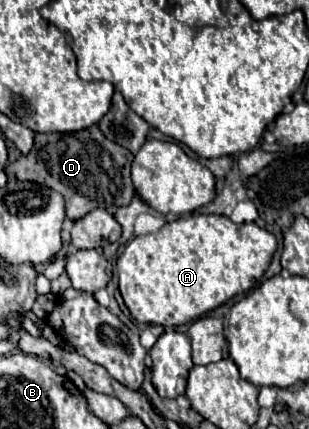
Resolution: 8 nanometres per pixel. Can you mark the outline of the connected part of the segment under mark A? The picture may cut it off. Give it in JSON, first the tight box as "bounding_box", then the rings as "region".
{"bounding_box":[117,215,275,327],"region":[[[183,215],[177,221],[165,223],[157,233],[133,237],[127,243],[125,251],[117,259],[119,291],[131,317],[139,323],[159,323],[163,327],[191,323],[217,309],[231,297],[253,289],[261,275],[267,271],[275,249],[275,235],[255,223],[237,225],[223,215]]]}

